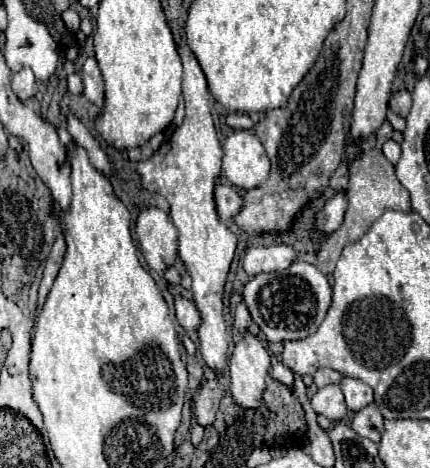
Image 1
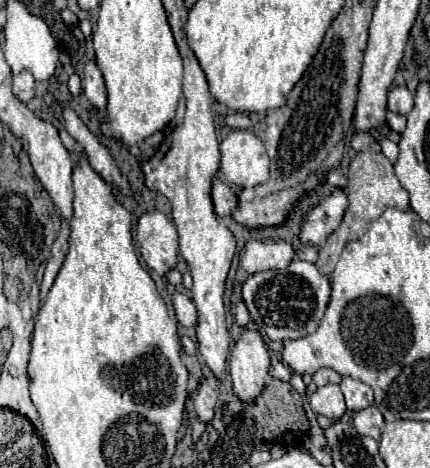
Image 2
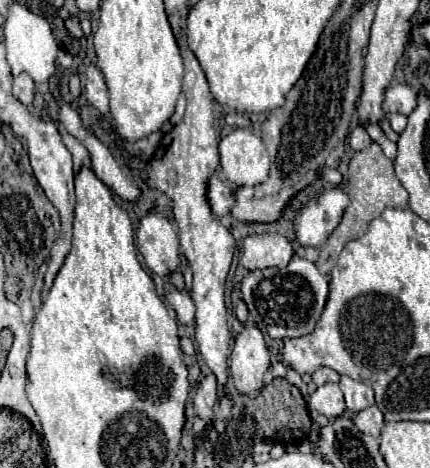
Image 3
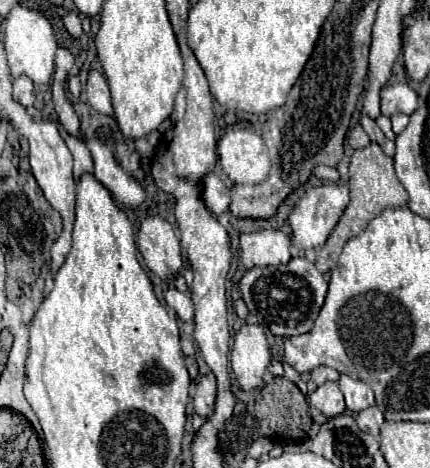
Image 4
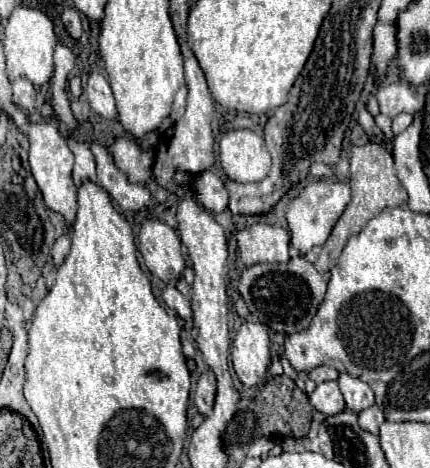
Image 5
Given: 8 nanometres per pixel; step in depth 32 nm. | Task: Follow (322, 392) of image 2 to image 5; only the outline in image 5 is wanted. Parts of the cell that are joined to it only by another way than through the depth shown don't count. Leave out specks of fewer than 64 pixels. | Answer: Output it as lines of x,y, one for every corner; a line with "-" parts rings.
322,382
316,386
316,390
310,394
310,404
320,410
324,416
338,414
346,408
342,392
338,388
338,382

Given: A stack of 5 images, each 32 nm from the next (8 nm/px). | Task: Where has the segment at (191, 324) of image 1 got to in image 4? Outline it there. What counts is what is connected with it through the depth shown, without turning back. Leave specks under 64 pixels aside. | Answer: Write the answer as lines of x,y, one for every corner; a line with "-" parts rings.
170,286
170,288
164,292
164,300
166,300
166,304
168,304
172,310
176,310
176,314
178,314
180,320
184,320
184,322
192,320
192,316
194,316
194,306
192,306
192,300
190,300
188,294
182,294
182,292
178,292
174,286

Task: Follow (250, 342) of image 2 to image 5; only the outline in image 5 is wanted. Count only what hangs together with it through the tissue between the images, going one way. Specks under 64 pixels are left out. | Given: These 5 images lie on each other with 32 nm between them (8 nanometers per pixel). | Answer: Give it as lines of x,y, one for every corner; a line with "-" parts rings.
244,320
232,342
232,366
242,384
254,386
270,364
270,336
260,322

